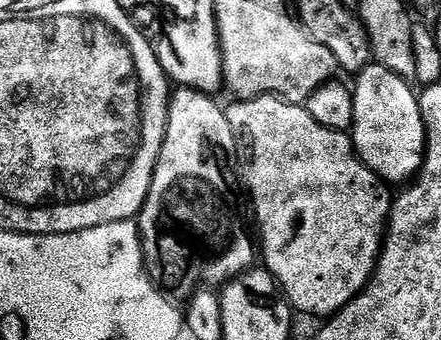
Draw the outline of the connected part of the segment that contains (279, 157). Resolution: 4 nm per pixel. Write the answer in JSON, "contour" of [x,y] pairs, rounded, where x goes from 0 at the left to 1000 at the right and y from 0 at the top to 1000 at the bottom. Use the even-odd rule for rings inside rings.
{"contour":[[[621,282],[569,288],[562,300],[533,294],[522,306],[526,312],[517,309],[512,329],[519,365],[533,379],[531,462],[537,468],[537,521],[549,556],[565,574],[567,615],[569,606],[578,615],[578,653],[587,662],[583,700],[592,715],[592,771],[605,779],[608,797],[603,794],[603,803],[621,821],[630,850],[639,856],[653,891],[676,921],[680,912],[687,924],[717,924],[719,932],[732,935],[723,941],[748,938],[753,929],[766,924],[771,912],[782,909],[837,838],[859,768],[864,679],[882,650],[891,603],[891,571],[878,562],[884,556],[871,544],[864,526],[807,453],[805,421],[798,418],[794,391],[776,382],[748,382],[728,365],[719,365],[719,353],[710,353],[710,341],[701,341],[694,309],[646,300],[642,291]]]}

